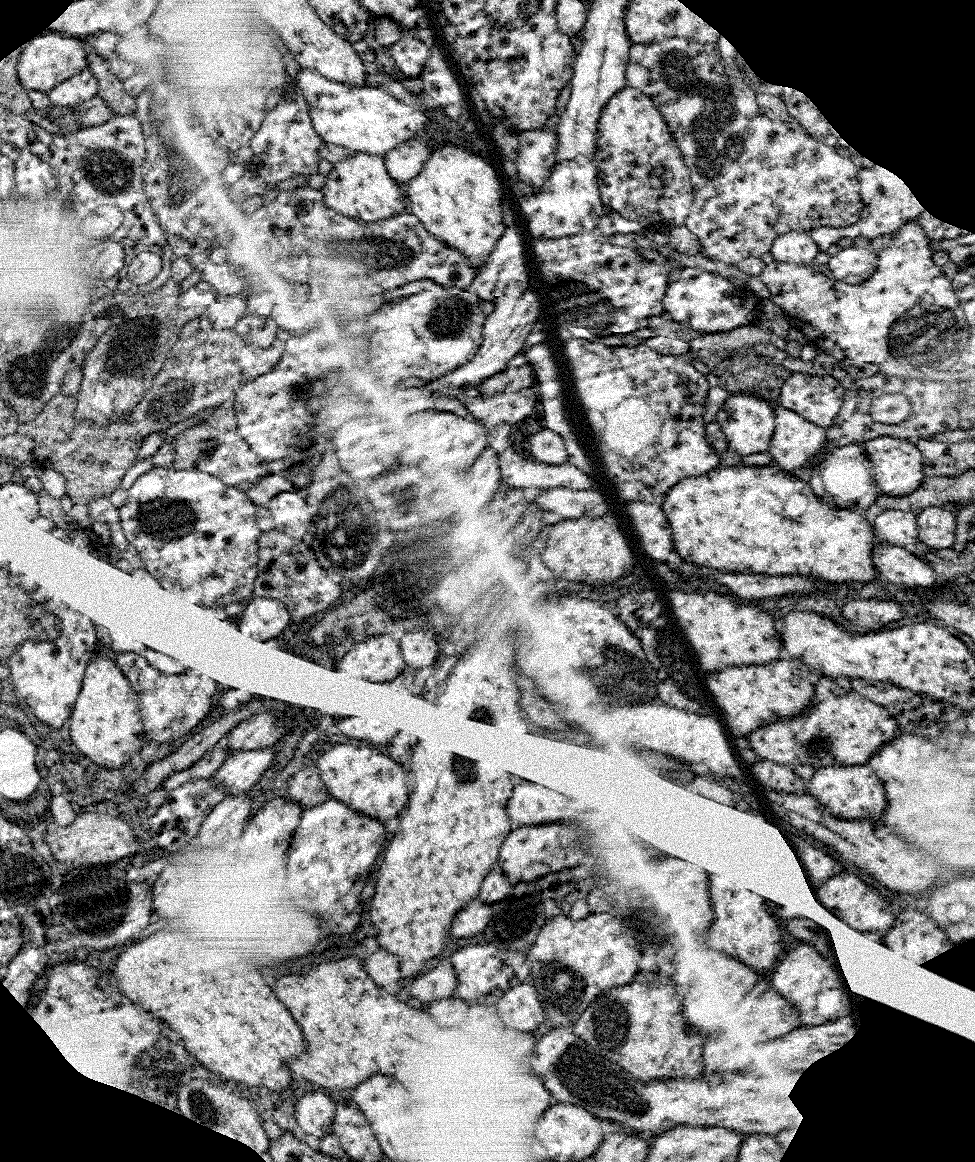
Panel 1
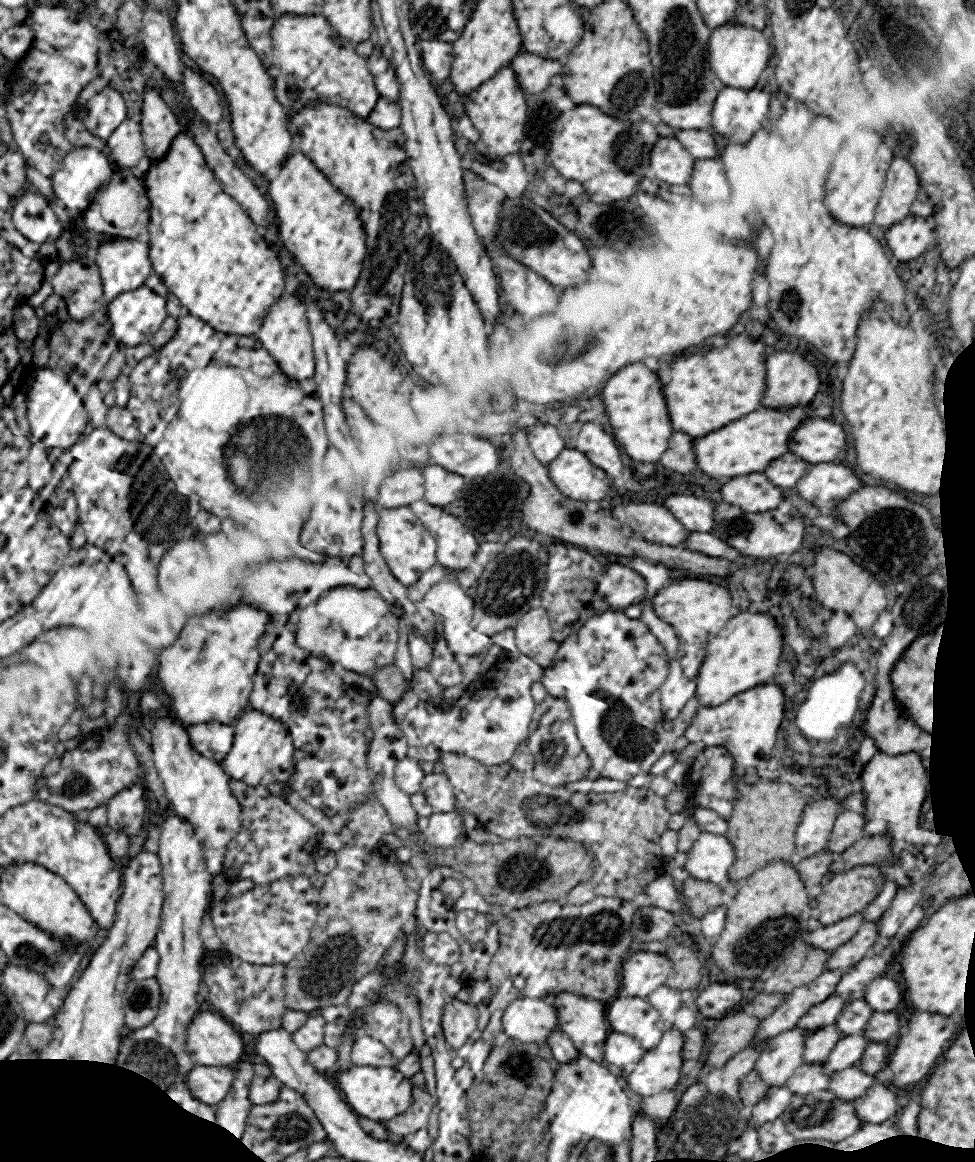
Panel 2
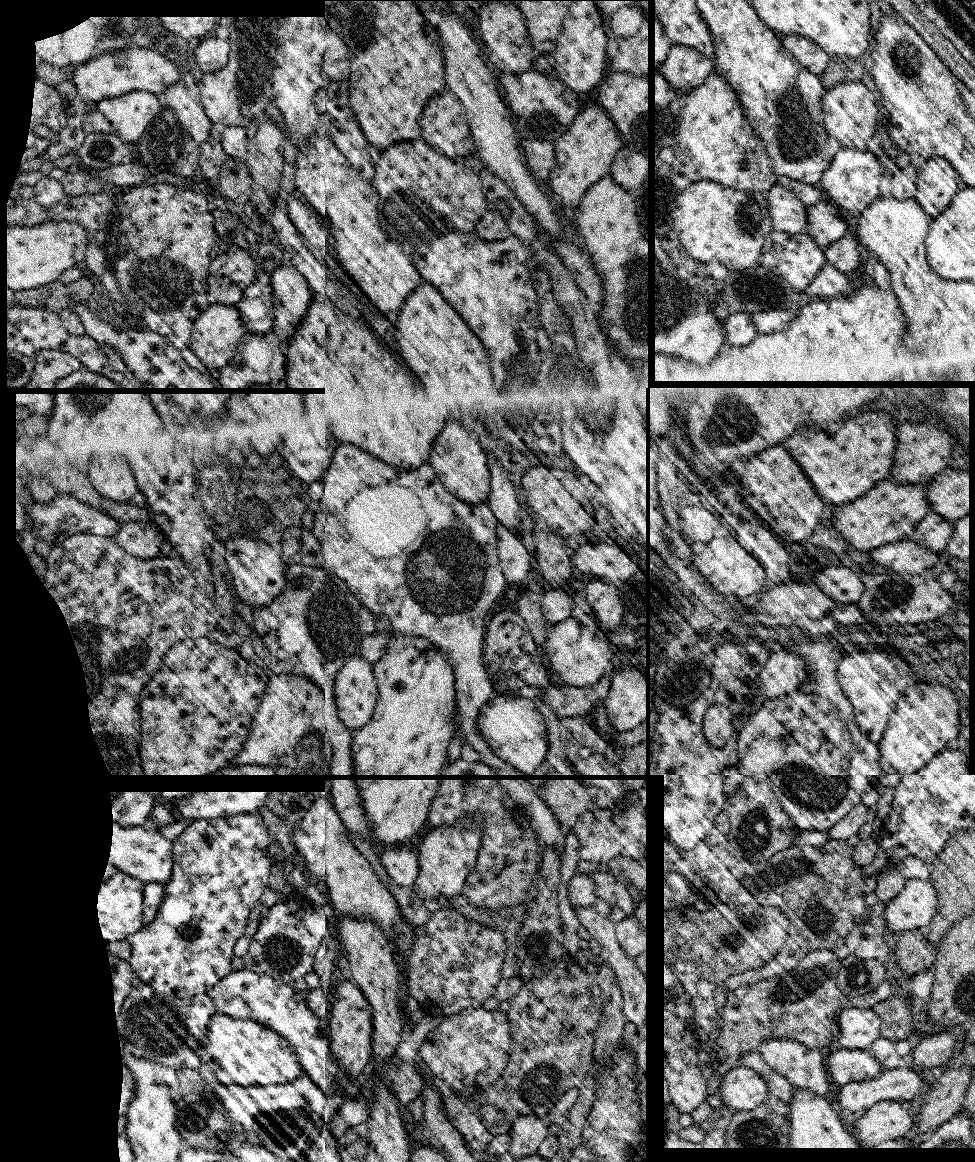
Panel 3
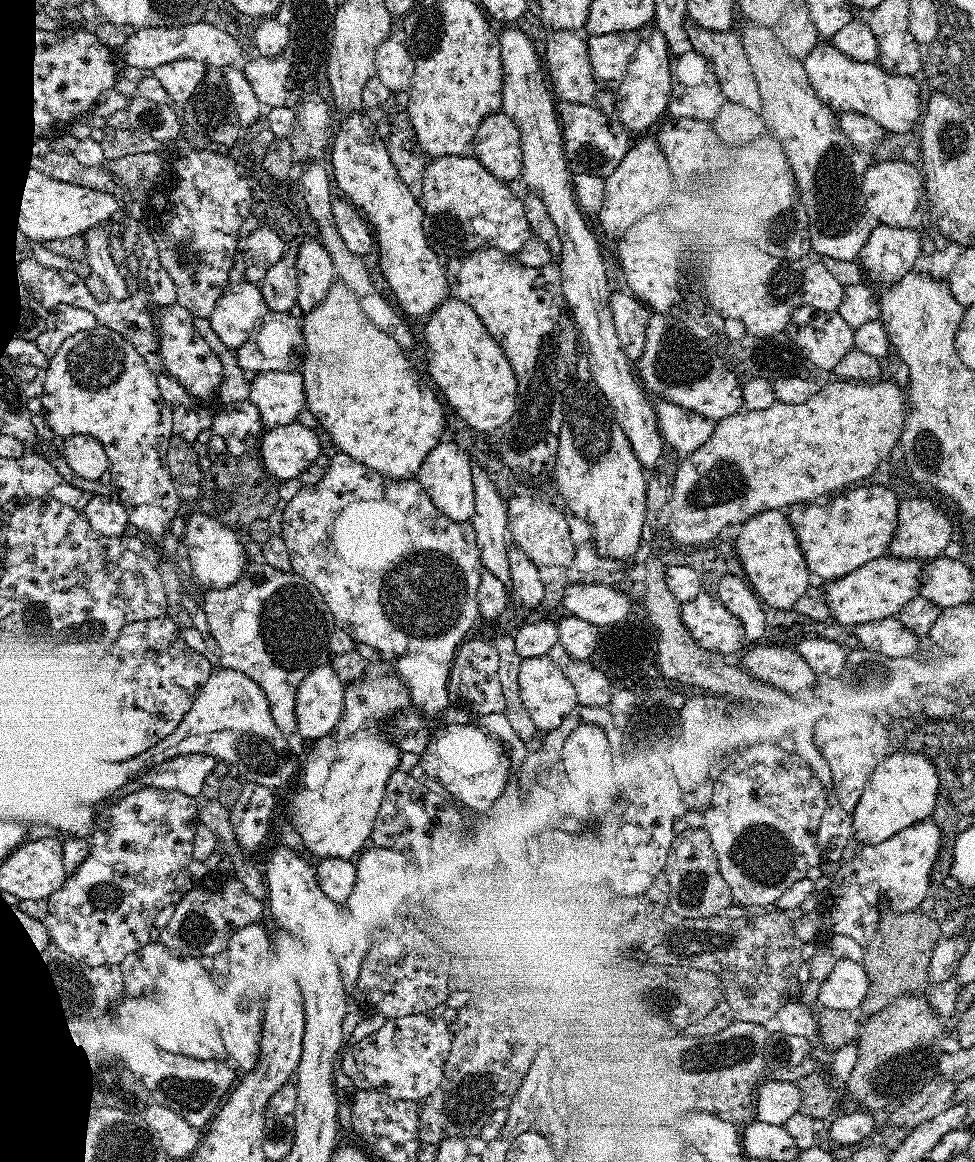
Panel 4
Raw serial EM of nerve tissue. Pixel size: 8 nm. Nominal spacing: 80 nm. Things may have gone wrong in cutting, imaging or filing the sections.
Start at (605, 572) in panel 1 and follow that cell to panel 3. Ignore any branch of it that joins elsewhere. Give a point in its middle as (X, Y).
(557, 498)

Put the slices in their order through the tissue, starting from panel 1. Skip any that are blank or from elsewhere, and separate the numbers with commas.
1, 2, 4, 3

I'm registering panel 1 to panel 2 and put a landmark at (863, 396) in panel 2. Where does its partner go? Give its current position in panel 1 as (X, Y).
(226, 969)

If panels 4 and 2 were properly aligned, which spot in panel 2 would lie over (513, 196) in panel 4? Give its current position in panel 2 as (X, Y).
(360, 61)

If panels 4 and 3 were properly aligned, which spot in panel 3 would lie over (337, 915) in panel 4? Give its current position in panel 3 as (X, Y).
(399, 903)

